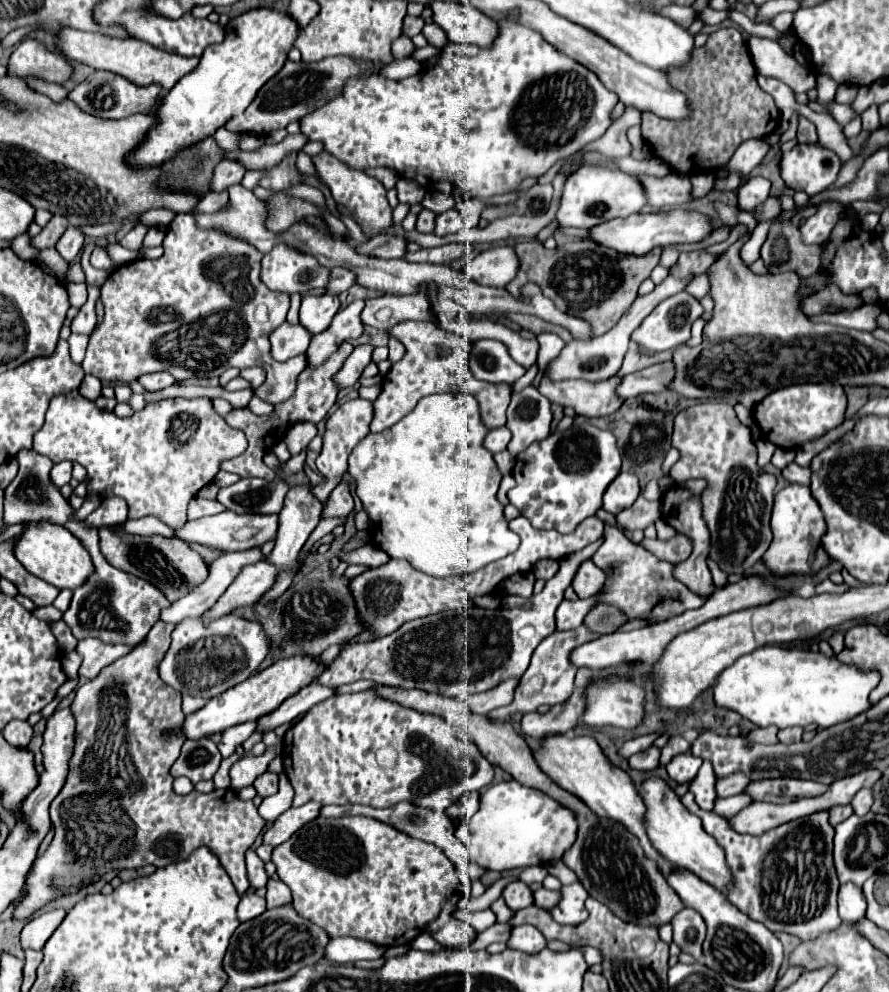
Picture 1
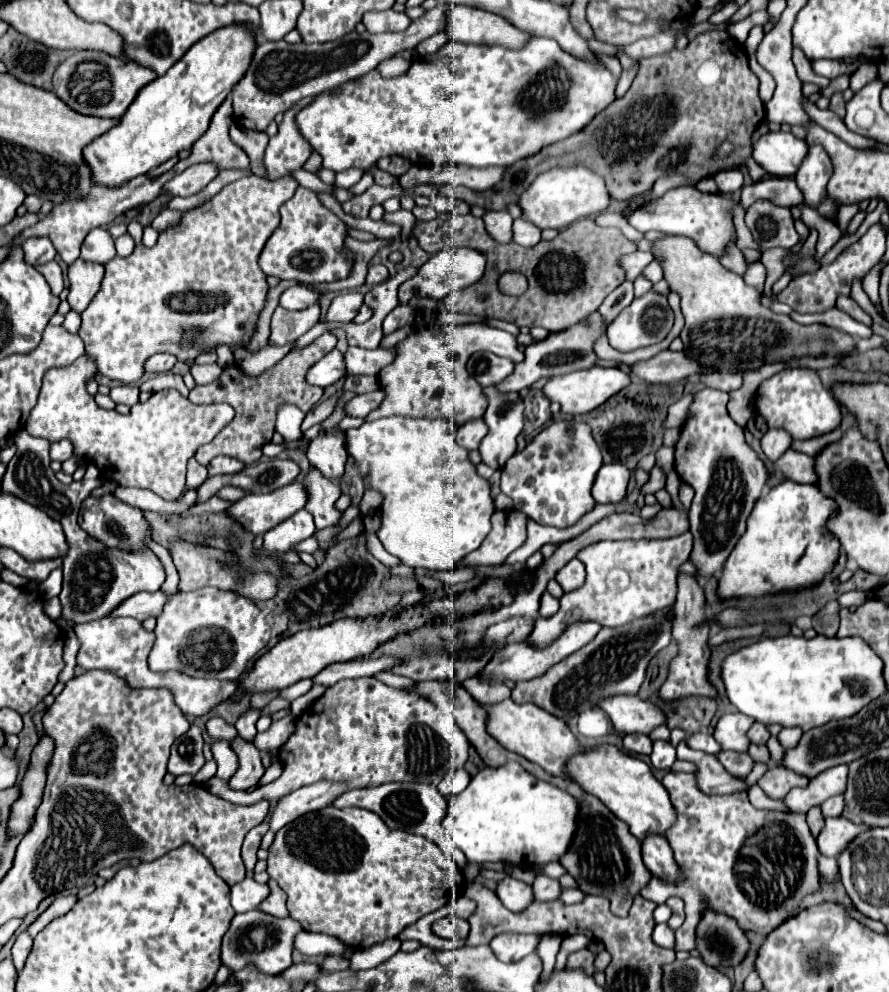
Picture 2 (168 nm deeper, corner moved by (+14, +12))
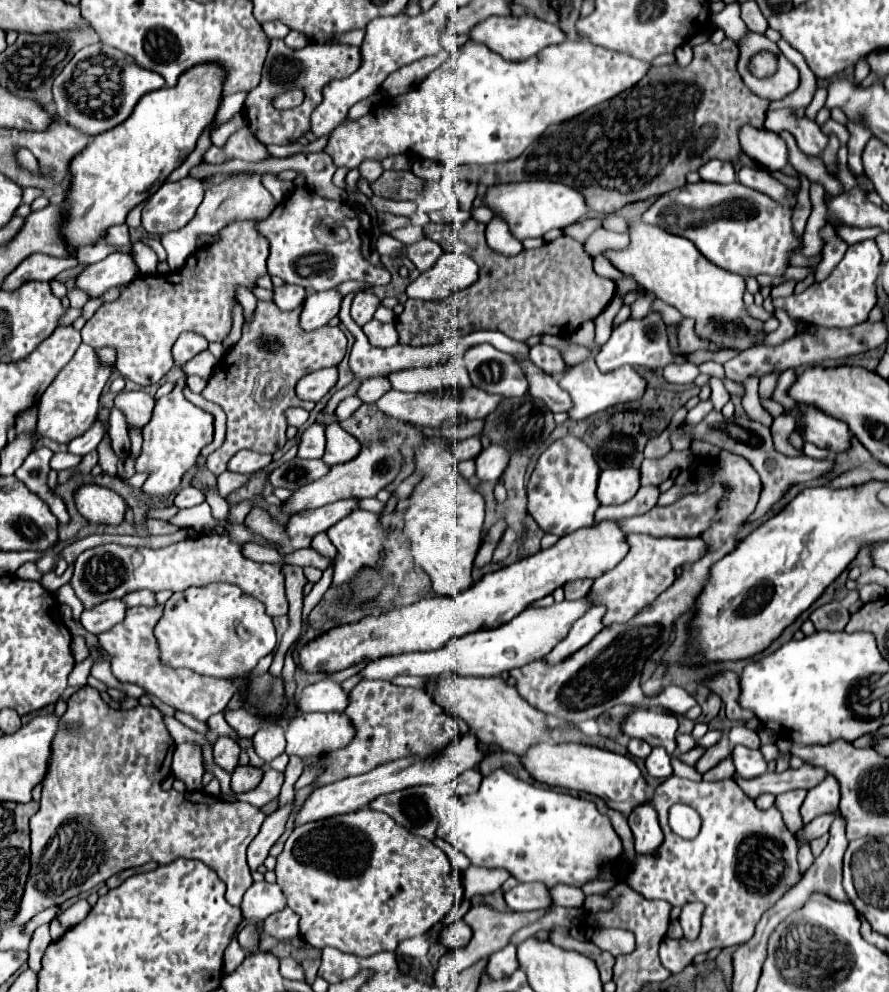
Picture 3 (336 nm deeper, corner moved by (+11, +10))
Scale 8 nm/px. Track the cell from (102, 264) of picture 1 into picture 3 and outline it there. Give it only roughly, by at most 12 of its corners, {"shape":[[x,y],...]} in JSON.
{"shape":[[111,226],[105,238],[107,244],[131,244],[129,226]]}

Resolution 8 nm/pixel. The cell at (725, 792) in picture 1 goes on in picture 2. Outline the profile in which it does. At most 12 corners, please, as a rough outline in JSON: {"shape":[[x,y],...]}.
{"shape":[[722,750],[718,760],[732,776],[748,776],[754,760],[746,752]]}

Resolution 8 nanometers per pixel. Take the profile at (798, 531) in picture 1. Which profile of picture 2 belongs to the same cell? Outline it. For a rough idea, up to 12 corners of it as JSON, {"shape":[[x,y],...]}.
{"shape":[[780,482],[756,502],[720,598],[810,586],[838,558],[834,502]]}

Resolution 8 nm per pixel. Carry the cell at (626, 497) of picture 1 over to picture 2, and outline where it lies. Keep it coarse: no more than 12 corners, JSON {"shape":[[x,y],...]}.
{"shape":[[604,464],[592,486],[598,504],[620,502],[630,470]]}

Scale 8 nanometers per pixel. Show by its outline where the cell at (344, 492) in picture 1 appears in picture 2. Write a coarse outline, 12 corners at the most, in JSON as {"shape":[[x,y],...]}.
{"shape":[[320,434],[306,456],[328,480],[344,474],[344,436]]}

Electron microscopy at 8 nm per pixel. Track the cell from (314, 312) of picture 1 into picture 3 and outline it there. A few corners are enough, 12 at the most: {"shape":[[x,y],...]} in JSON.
{"shape":[[283,284],[273,288],[281,310],[295,310],[305,300],[305,288]]}

